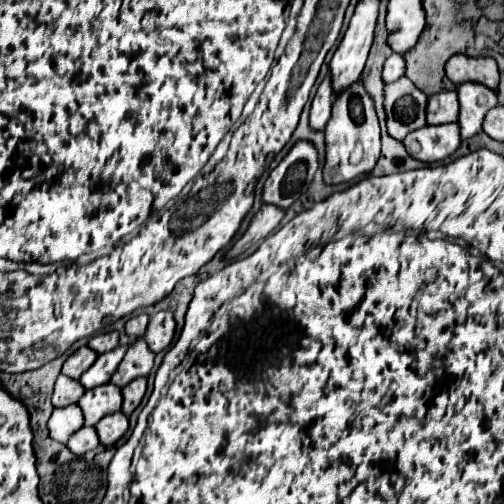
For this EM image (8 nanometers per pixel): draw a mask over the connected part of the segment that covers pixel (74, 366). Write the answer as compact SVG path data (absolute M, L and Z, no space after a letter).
M83 346L79 350L75 350L63 364L63 370L61 372L85 372L93 362L95 362L97 354L89 348L89 346Z

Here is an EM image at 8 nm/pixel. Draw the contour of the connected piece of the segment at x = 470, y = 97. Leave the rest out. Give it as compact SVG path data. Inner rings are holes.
M467 82L457 86L457 96L459 96L457 124L461 128L461 138L467 140L481 132L481 124L487 110L491 110L497 104L497 94L493 90L487 90L485 86Z

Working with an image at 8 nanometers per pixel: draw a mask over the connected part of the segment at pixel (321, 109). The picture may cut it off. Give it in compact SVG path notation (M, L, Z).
M329 78L323 80L323 84L319 86L313 104L311 104L311 112L309 112L309 128L311 130L323 130L327 124L327 118L331 116L331 82Z

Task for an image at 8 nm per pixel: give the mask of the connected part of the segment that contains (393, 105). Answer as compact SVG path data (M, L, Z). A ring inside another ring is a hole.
M399 78L393 84L383 88L385 96L385 114L387 114L387 132L391 138L403 140L409 132L423 128L425 122L425 106L427 96L419 92L413 82L407 78Z

